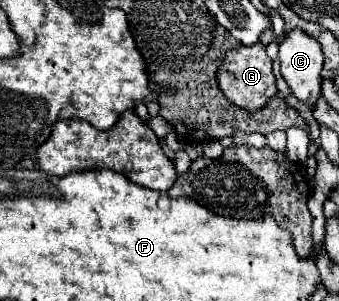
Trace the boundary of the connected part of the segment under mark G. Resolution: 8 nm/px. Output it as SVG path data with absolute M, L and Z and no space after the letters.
M258 43L254 47L240 47L228 51L224 65L218 69L218 81L222 93L228 97L230 103L248 109L248 111L258 111L262 109L276 93L276 75L272 73L272 59L266 55L266 45Z

